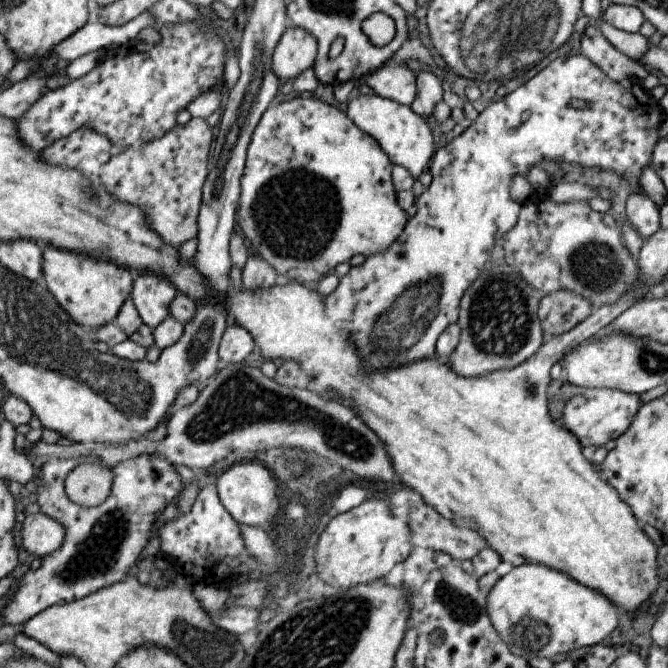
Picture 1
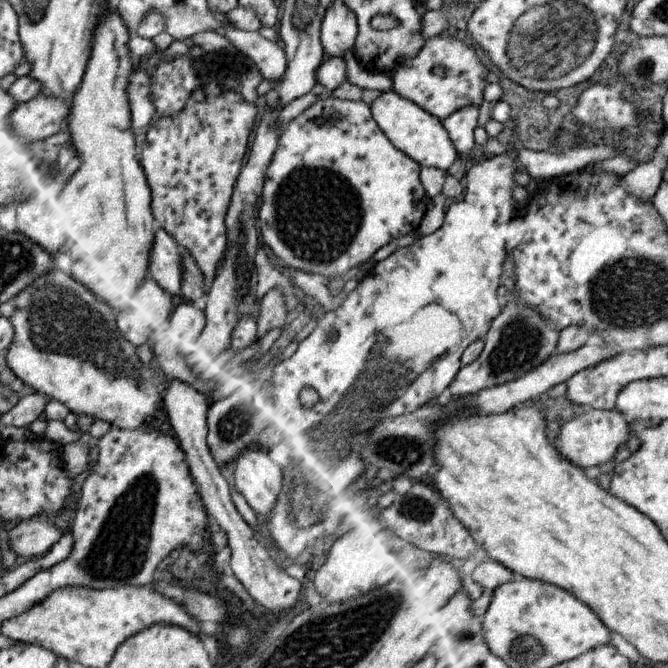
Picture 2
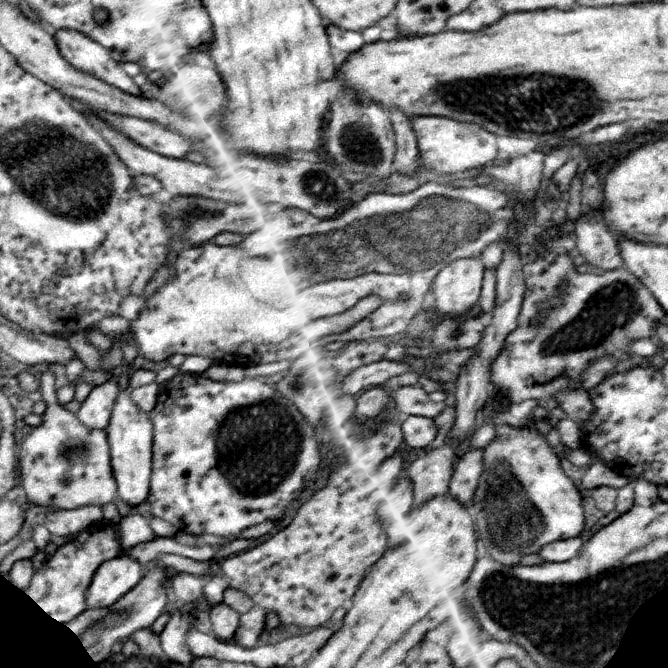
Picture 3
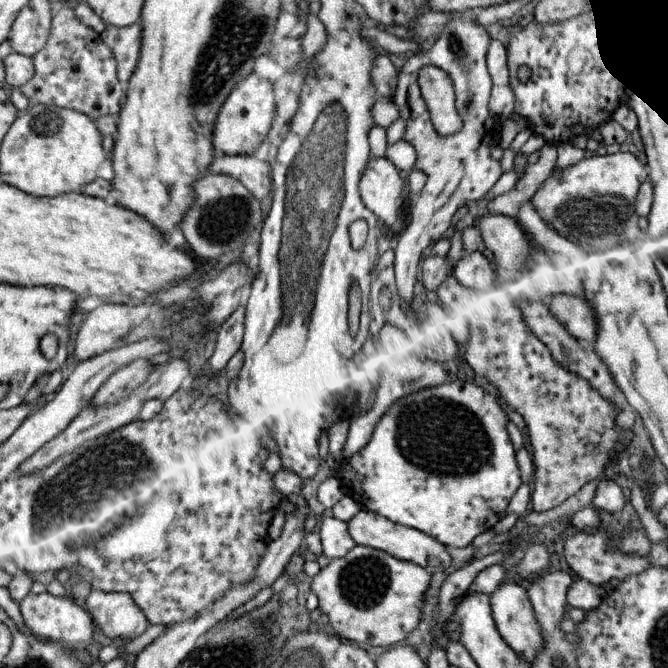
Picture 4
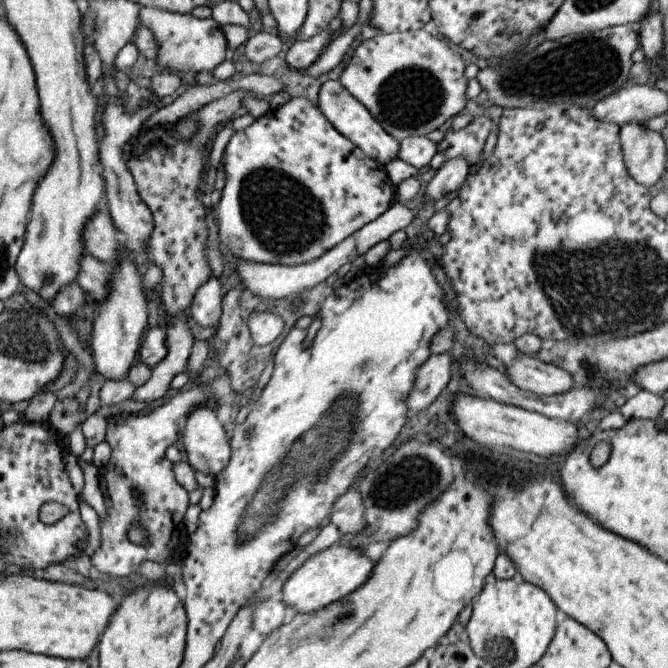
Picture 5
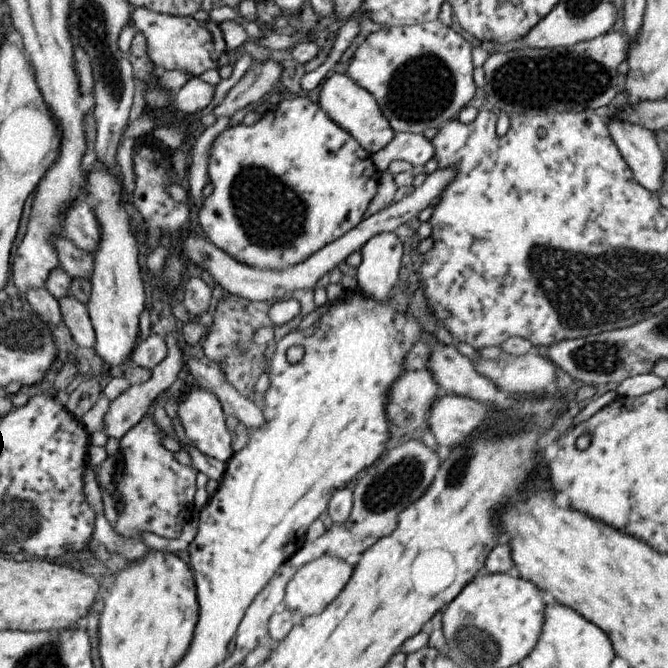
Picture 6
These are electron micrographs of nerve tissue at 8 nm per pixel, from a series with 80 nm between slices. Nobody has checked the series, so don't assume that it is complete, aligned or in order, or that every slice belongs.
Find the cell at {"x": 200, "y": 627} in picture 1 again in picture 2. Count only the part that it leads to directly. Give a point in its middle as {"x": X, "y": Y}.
{"x": 85, "y": 627}

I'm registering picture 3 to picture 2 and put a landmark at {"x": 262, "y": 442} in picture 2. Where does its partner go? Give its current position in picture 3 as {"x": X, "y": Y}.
{"x": 436, "y": 301}

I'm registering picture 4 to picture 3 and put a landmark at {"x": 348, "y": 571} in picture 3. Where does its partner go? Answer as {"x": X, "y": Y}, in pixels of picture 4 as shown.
{"x": 590, "y": 387}

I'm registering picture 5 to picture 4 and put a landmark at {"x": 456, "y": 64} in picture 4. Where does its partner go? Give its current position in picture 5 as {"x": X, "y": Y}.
{"x": 122, "y": 547}

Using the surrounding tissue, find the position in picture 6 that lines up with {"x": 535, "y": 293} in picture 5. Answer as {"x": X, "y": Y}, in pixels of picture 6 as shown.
{"x": 537, "y": 294}

